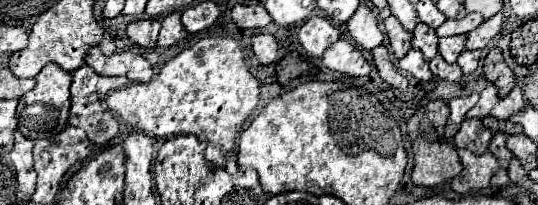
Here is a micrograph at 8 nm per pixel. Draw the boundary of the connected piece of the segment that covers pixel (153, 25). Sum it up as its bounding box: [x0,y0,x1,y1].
[126,19,160,47]

